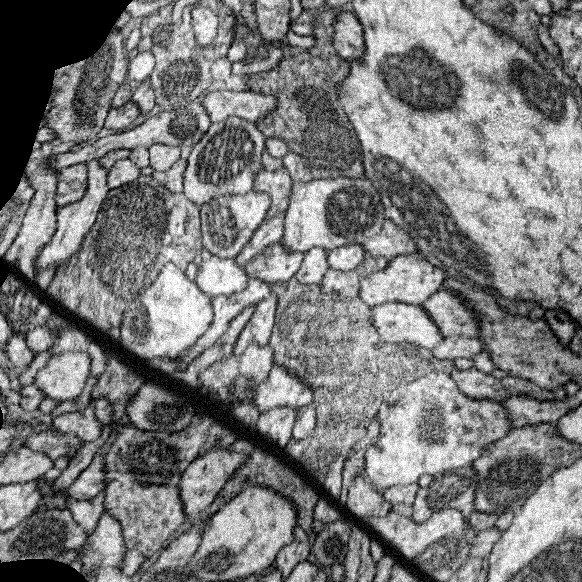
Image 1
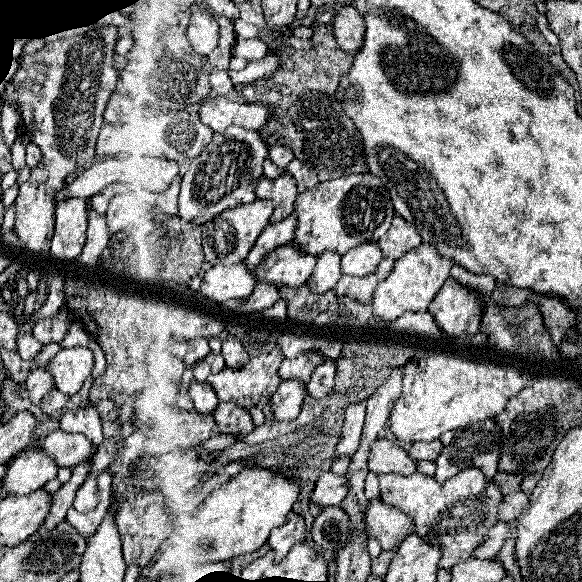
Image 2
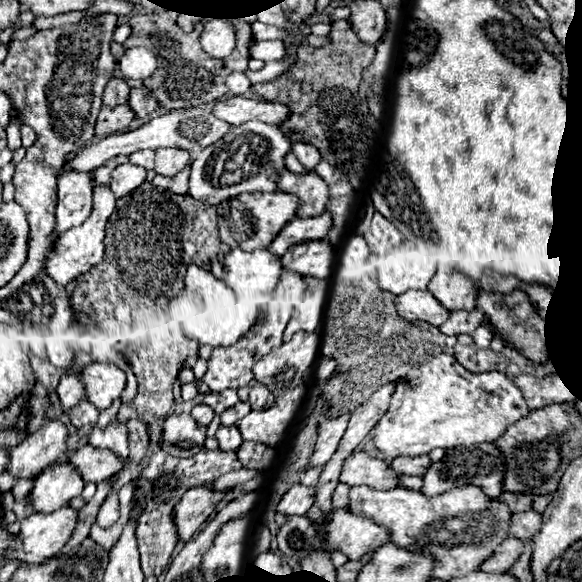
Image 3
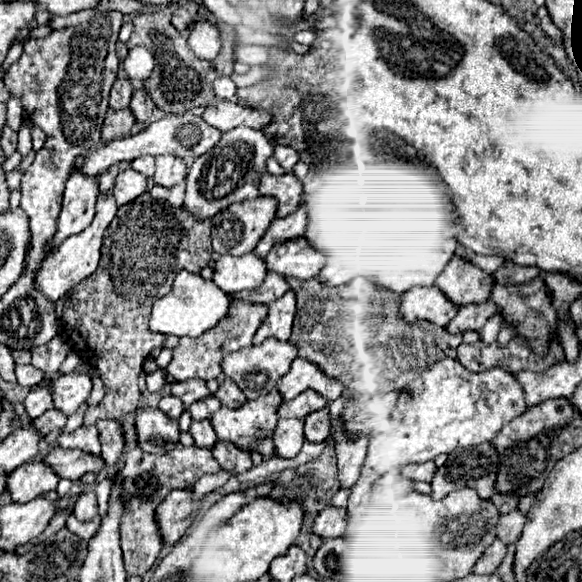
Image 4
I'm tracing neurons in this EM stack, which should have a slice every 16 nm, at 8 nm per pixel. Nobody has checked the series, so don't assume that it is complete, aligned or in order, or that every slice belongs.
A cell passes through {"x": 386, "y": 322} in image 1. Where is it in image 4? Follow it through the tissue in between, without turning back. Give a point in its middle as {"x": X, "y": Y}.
{"x": 422, "y": 303}

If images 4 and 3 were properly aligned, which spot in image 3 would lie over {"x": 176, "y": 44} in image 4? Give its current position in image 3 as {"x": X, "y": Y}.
{"x": 183, "y": 45}

